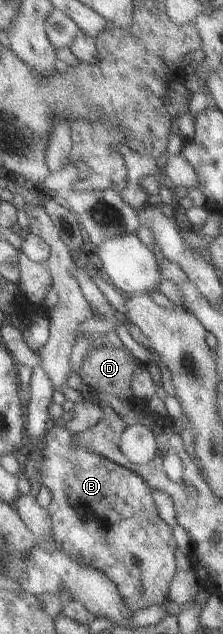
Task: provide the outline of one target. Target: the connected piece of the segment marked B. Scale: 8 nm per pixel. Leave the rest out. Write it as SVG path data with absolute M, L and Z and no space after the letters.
M49 424L42 436L40 451L42 467L38 482L51 494L46 511L56 550L64 552L77 564L97 569L113 581L130 613L164 602L170 578L176 571L173 558L177 548L171 535L172 527L159 518L145 481L132 470L79 448L72 442L72 434L65 427Z

